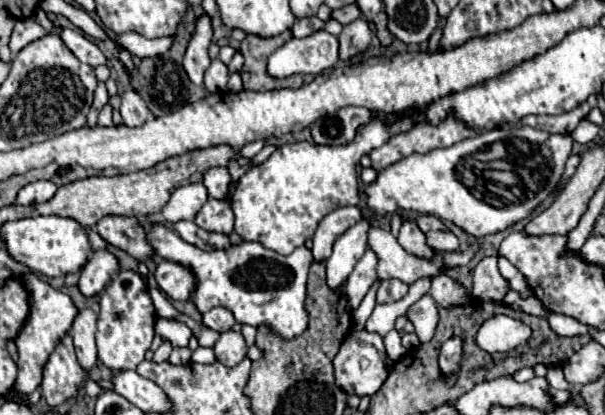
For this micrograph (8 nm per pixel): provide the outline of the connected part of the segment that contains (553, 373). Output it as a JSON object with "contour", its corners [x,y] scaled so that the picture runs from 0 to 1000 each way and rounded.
{"contour":[[[907,884],[904,918],[907,918],[907,928],[911,928],[911,933],[917,933],[917,937],[940,933],[940,918],[934,913],[934,904],[931,904],[931,889],[927,889],[927,884]]]}

